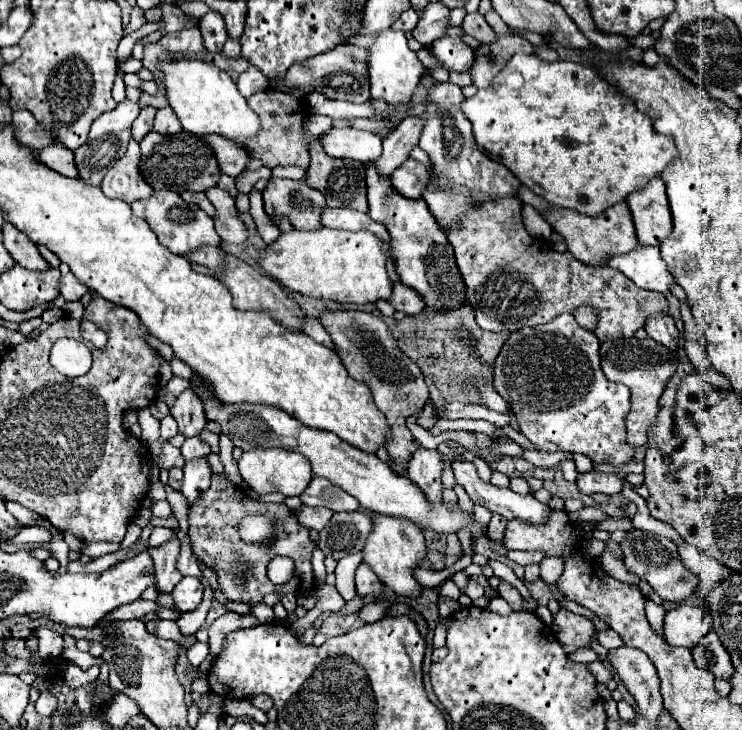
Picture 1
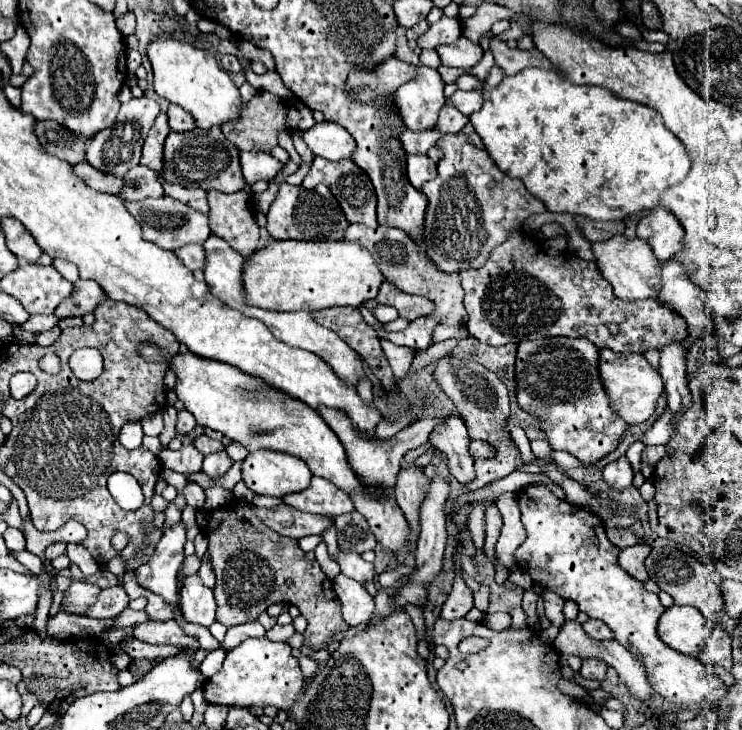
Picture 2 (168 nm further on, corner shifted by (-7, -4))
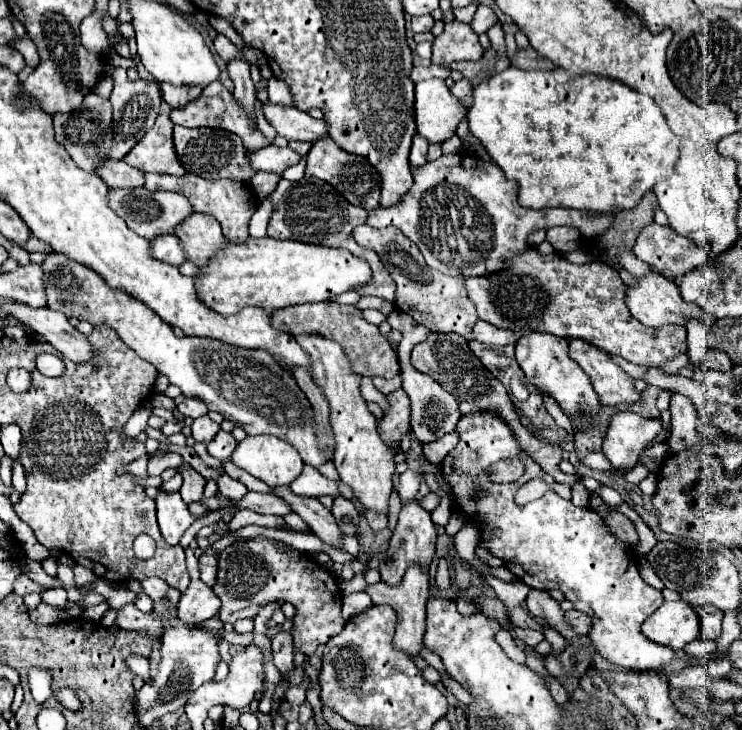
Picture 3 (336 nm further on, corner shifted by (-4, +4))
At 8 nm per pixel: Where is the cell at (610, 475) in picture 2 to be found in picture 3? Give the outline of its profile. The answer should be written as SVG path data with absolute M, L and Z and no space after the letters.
M630 410L616 412L610 418L602 452L610 458L614 470L632 468L636 466L640 452L652 444L660 430L662 422L658 418L642 418Z

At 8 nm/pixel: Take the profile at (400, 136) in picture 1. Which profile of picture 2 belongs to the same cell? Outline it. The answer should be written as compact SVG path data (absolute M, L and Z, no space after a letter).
M443 106L441 112L439 112L439 120L433 126L433 130L439 130L443 134L447 134L447 132L459 132L467 122L469 122L469 118L465 114L461 114L457 108Z

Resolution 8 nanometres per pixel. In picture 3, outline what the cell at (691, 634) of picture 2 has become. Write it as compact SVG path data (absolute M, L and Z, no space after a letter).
M684 600L664 602L652 616L644 620L642 634L652 642L680 652L688 642L700 636L700 620L692 606Z

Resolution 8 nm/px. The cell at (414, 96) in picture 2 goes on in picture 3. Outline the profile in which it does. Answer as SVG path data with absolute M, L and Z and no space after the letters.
M442 80L416 84L416 128L430 144L442 144L456 134L468 108L452 96Z

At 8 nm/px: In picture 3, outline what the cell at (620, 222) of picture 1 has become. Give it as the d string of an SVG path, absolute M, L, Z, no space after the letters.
M646 274L640 278L638 286L626 286L628 290L628 298L626 298L626 304L632 312L632 316L636 320L640 320L644 326L648 328L662 328L662 326L668 326L668 324L680 324L680 326L686 326L686 322L690 318L698 318L702 316L702 308L698 308L696 304L688 304L682 300L680 292L678 292L678 286L676 282L660 276L660 274Z

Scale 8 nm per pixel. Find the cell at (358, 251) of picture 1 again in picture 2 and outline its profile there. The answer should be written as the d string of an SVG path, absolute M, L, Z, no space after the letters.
M275 240L267 248L251 254L249 264L245 264L245 290L249 292L249 304L269 310L297 310L313 308L323 310L331 306L355 306L377 298L381 284L385 282L383 272L375 264L371 252L359 242L349 240Z

